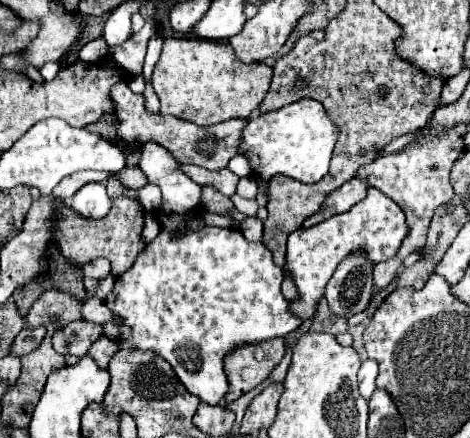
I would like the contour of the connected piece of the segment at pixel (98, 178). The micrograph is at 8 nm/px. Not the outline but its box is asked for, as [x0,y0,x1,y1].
[52,172,116,200]

